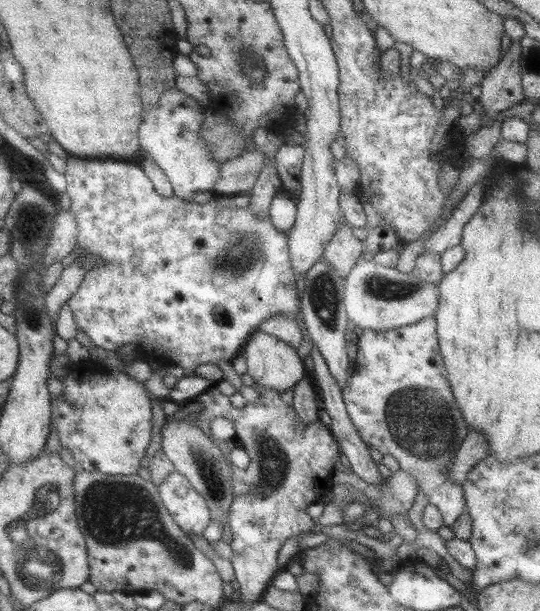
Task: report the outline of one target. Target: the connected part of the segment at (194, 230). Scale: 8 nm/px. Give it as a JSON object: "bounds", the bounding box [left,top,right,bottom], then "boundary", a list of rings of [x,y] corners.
{"bounds":[64,158,301,373],"boundary":[[[79,158],[67,159],[66,171],[64,173],[66,182],[67,197],[70,199],[70,209],[77,223],[76,248],[84,252],[83,257],[97,255],[99,259],[93,260],[93,267],[85,271],[83,280],[79,282],[76,293],[67,300],[67,305],[73,313],[73,321],[77,328],[81,329],[91,343],[101,347],[106,351],[117,351],[125,343],[133,343],[136,351],[140,351],[149,361],[162,362],[165,364],[175,364],[182,367],[187,373],[195,371],[195,367],[204,363],[216,364],[221,359],[230,361],[245,345],[245,341],[250,339],[251,333],[258,330],[258,325],[271,317],[271,315],[289,315],[295,319],[297,311],[300,309],[299,298],[301,294],[297,292],[295,277],[291,264],[289,264],[288,237],[278,231],[269,216],[259,216],[253,214],[253,210],[246,207],[221,206],[219,201],[211,200],[199,204],[191,200],[184,200],[175,195],[164,197],[153,190],[149,179],[144,175],[138,163],[123,160],[113,160],[112,158]]]}

